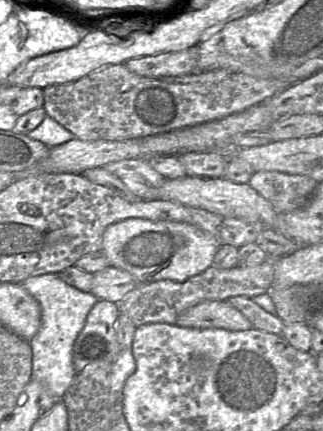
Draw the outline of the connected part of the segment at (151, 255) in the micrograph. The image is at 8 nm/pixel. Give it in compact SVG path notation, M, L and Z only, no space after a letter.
M128 218L106 228L101 252L110 267L127 271L138 284L149 284L160 280L188 280L213 264L219 247L211 234L188 223Z

